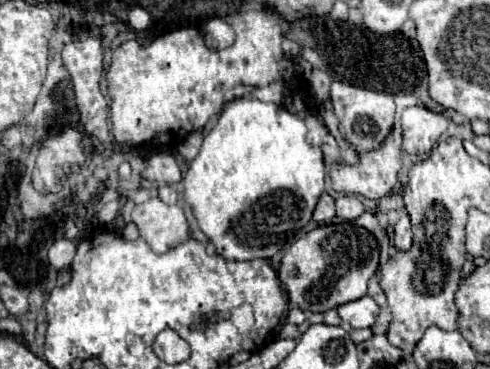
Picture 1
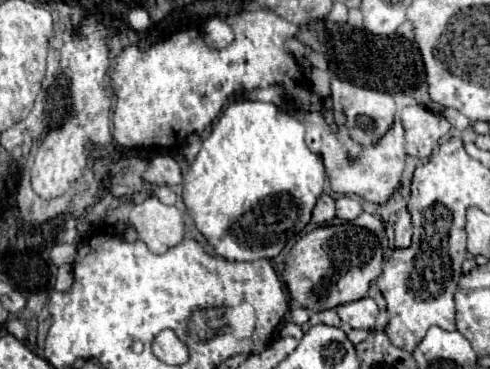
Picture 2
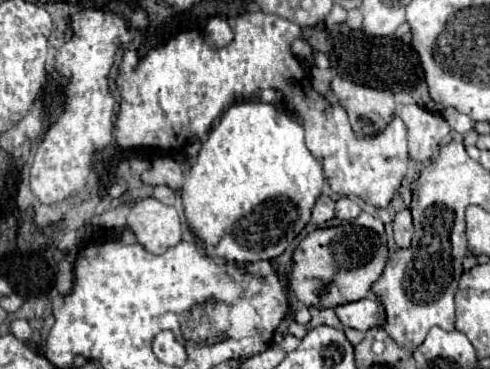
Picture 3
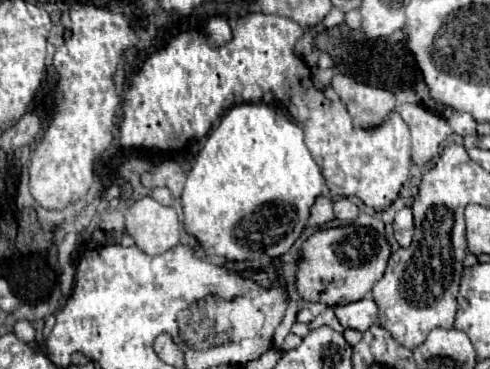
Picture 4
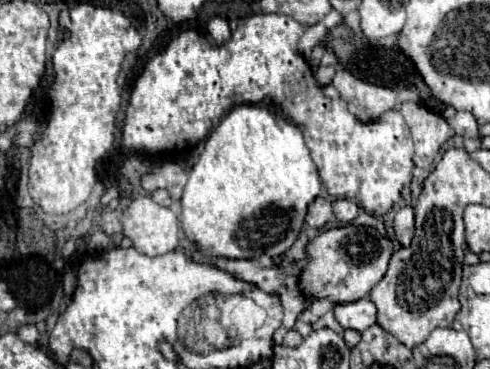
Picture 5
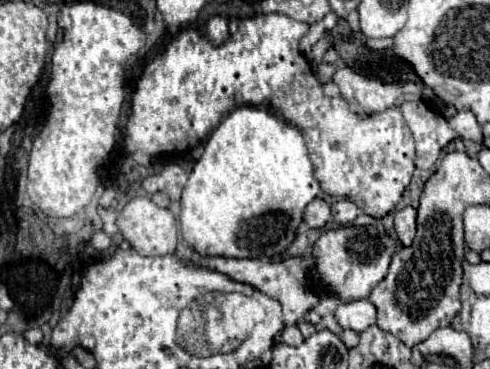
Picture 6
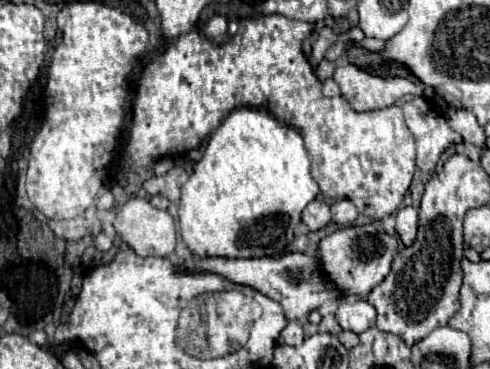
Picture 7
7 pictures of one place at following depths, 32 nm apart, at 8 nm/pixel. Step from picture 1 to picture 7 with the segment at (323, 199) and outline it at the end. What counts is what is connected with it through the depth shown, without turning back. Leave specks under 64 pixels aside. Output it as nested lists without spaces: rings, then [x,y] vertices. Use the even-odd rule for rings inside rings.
[[[312,200],[306,208],[304,208],[304,216],[302,222],[310,228],[310,230],[320,230],[330,222],[330,206],[324,200]]]

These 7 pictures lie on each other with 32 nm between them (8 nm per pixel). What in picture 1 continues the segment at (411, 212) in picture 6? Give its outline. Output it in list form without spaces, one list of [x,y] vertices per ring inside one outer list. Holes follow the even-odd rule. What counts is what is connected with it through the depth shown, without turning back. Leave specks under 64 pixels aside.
[[[406,214],[400,216],[400,220],[394,226],[396,238],[394,238],[394,246],[398,250],[408,250],[412,246],[412,230],[410,230],[410,218]]]

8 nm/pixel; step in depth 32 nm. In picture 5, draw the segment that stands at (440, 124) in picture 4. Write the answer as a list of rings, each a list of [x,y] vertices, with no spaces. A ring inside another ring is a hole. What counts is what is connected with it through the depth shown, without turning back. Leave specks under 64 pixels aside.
[[[406,102],[400,106],[400,114],[410,126],[414,140],[414,164],[418,168],[430,168],[438,156],[440,146],[454,136],[454,130],[440,116],[430,112],[426,106],[416,102]]]

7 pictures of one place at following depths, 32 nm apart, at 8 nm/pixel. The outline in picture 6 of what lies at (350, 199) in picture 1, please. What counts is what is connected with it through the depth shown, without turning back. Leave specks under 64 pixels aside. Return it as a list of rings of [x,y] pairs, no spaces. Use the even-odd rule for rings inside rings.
[[[338,200],[338,202],[332,204],[332,214],[334,214],[336,222],[340,222],[342,226],[346,226],[346,224],[354,222],[354,218],[358,216],[358,208],[350,200]]]

